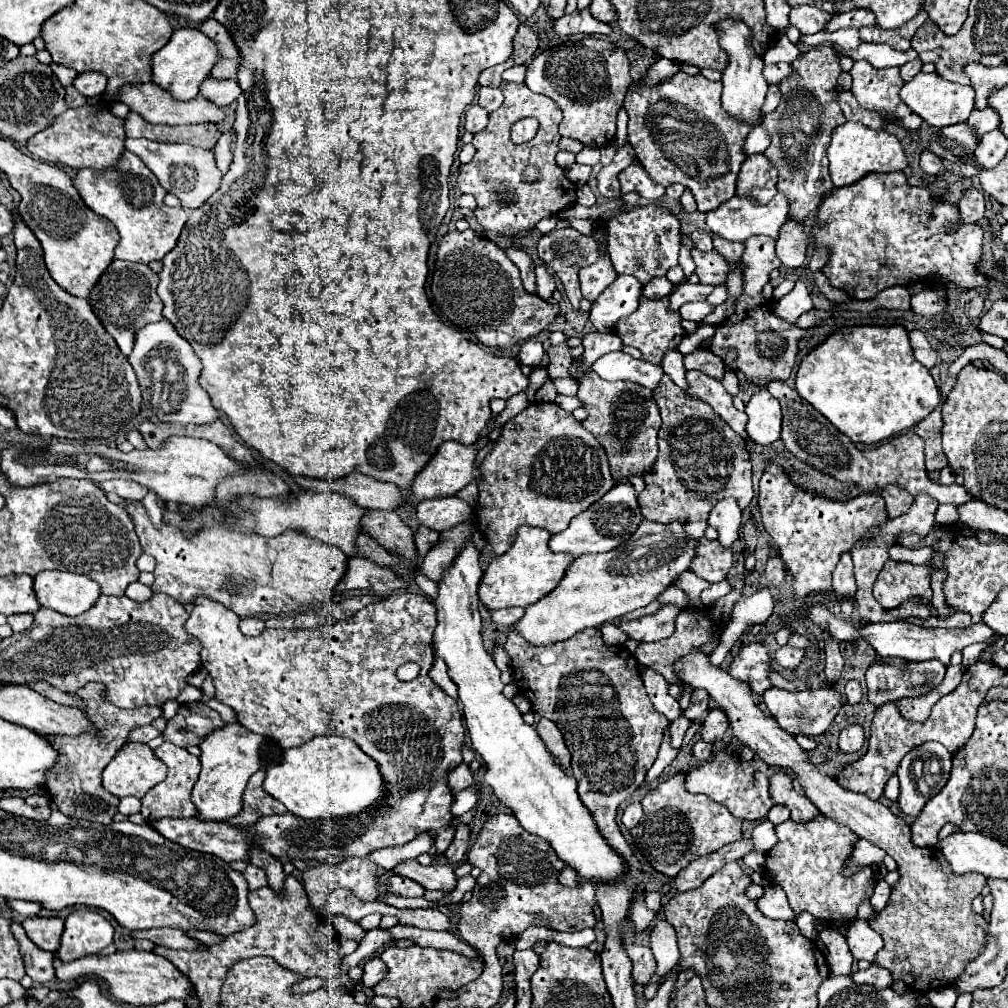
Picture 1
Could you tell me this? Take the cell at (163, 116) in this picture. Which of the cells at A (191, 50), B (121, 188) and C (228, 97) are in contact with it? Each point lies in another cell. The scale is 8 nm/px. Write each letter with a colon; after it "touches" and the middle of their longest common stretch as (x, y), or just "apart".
A: touches (171, 95)
B: apart
C: touches (212, 102)

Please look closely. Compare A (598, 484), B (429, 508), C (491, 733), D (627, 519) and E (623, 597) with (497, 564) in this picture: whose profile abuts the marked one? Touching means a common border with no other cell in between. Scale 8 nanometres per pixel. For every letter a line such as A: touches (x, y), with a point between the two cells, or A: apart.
A: touches (516, 534)
B: apart
C: touches (478, 588)
D: touches (558, 552)
E: touches (554, 588)

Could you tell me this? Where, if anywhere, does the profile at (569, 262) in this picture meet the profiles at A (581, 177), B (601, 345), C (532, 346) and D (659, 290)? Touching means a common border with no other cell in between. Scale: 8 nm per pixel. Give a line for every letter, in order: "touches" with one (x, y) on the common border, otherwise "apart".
A: apart
B: apart
C: apart
D: apart

